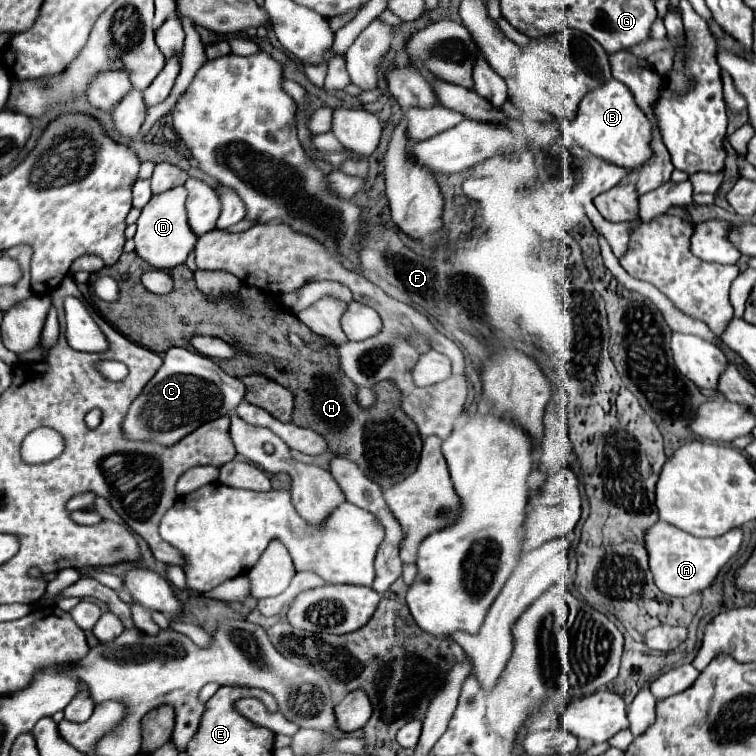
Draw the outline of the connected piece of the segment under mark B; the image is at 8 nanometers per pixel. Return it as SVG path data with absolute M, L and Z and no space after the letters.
M616 79L604 83L582 99L578 115L570 125L570 135L582 149L630 171L638 171L652 159L652 123L636 105L630 89Z

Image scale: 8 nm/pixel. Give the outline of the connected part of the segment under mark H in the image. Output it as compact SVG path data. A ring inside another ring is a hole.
M122 253L116 265L104 267L100 271L118 281L120 297L114 303L106 303L96 297L92 287L98 279L98 273L90 275L88 285L92 301L96 303L100 315L122 335L154 353L164 353L170 347L192 349L190 339L194 335L220 335L236 349L236 355L232 359L218 363L224 371L236 377L244 377L244 373L272 377L272 373L276 371L276 383L280 383L294 395L292 423L298 427L310 427L320 433L334 455L342 455L354 461L362 469L362 473L376 481L380 487L390 487L416 471L422 451L422 437L416 425L410 423L406 413L402 413L402 409L398 407L398 389L392 387L392 383L380 383L378 403L372 409L364 409L356 401L356 385L350 379L346 383L346 375L338 367L334 345L320 343L320 351L314 351L310 347L292 347L288 343L288 333L296 333L304 341L314 341L316 335L290 311L270 309L266 305L264 293L256 287L242 287L244 309L240 311L238 303L230 299L224 299L220 303L208 301L196 289L194 273L186 265L170 271L174 279L174 291L170 295L154 295L146 291L144 285L140 285L140 277L144 271L150 271L150 265L146 265L136 253ZM268 359L276 359L276 367L270 365Z

